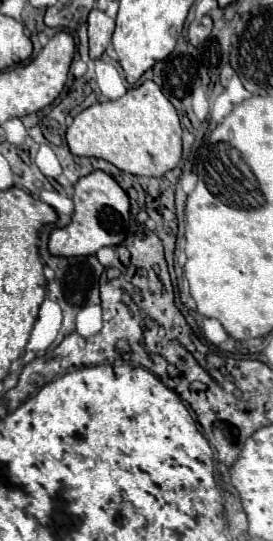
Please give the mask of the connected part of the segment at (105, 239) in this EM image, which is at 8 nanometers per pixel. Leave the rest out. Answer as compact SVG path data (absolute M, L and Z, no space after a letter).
M92 171L90 175L82 177L76 185L74 185L74 215L72 221L62 227L62 229L54 229L50 235L50 243L48 249L52 255L66 255L66 257L74 257L74 255L94 255L98 249L102 247L116 247L124 241L128 227L130 227L130 199L126 195L126 191L104 171Z

